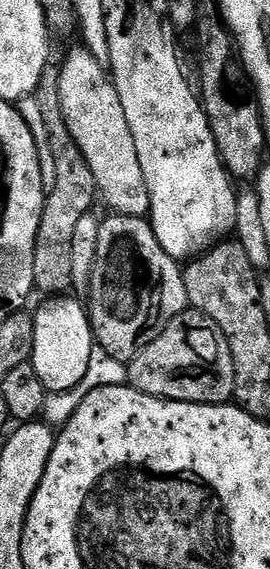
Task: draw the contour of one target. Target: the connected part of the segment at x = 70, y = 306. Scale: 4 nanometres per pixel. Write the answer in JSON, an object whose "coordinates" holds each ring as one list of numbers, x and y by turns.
{"coordinates":[[49,297,33,315,34,337,30,363,43,382,46,392,65,392,74,388,87,373,91,353,95,350,93,325,84,302,69,297]]}

